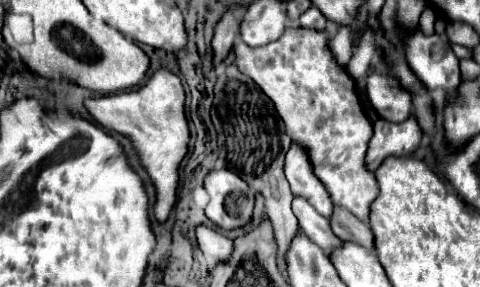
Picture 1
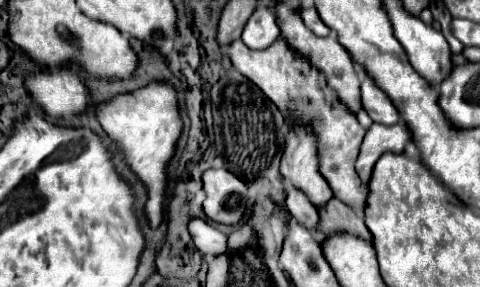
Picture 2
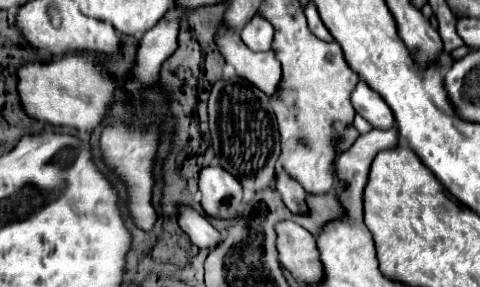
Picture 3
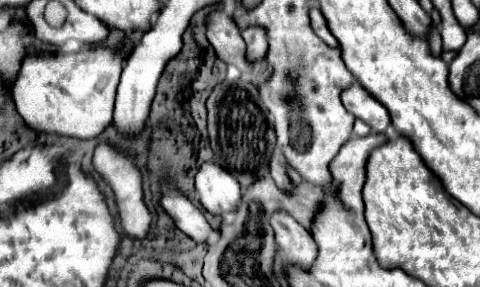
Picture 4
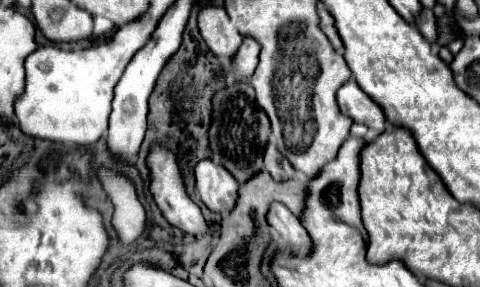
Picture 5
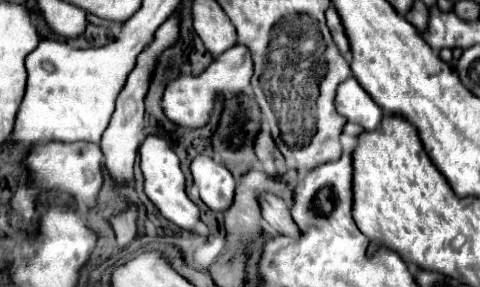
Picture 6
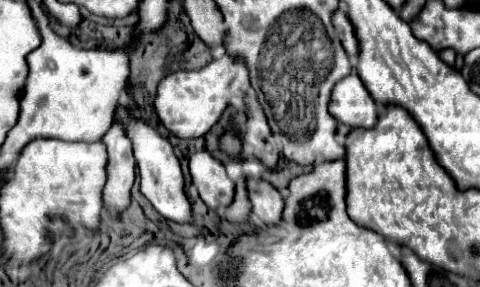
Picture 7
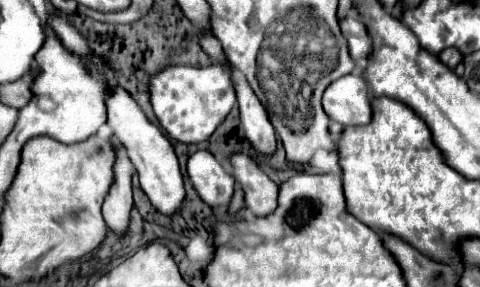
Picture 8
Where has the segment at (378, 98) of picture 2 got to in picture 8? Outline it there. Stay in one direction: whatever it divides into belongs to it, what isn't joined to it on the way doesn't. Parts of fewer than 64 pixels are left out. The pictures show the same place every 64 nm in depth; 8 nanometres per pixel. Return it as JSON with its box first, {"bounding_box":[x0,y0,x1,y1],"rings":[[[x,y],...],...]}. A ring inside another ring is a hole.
{"bounding_box":[324,74,372,126],"rings":[[[348,74],[324,92],[324,110],[330,120],[342,126],[364,126],[372,118],[368,86],[362,76]]]}

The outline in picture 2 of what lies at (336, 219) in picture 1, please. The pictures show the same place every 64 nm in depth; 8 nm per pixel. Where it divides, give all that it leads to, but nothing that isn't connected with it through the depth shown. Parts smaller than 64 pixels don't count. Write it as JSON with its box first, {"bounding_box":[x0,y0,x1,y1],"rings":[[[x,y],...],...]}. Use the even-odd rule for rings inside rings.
{"bounding_box":[320,198,372,240],"rings":[[[332,198],[322,210],[320,210],[320,230],[324,230],[324,234],[334,236],[340,232],[348,232],[354,234],[362,240],[372,240],[372,234],[368,232],[364,220],[344,202]]]}

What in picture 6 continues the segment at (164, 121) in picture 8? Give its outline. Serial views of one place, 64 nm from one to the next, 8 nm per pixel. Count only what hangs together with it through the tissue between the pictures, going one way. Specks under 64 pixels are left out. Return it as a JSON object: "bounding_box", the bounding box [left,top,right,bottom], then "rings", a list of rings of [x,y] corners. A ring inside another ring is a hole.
{"bounding_box":[162,46,254,128],"rings":[[[246,46],[230,48],[220,58],[216,58],[204,74],[200,74],[200,76],[180,76],[180,78],[168,82],[168,86],[164,90],[164,98],[162,98],[162,108],[164,108],[166,116],[178,126],[186,126],[186,128],[204,126],[210,118],[212,104],[218,98],[218,94],[220,92],[238,94],[238,92],[246,90],[250,86],[252,72],[254,72],[254,64],[252,64],[250,50]]]}

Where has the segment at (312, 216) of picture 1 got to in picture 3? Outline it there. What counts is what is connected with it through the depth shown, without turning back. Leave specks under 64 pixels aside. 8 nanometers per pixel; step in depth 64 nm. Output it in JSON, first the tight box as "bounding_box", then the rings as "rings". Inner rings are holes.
{"bounding_box":[276,172,308,214],"rings":[[[278,172],[278,182],[276,182],[276,190],[280,192],[284,204],[290,208],[290,212],[298,212],[298,214],[308,214],[308,204],[306,204],[306,190],[292,180],[286,172]]]}

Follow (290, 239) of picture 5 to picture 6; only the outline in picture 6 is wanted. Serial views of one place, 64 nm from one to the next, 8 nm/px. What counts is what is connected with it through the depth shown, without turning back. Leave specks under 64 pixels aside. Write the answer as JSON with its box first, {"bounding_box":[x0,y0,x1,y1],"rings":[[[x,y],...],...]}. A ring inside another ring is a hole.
{"bounding_box":[260,194,300,238],"rings":[[[266,194],[260,204],[262,204],[262,218],[270,226],[274,226],[274,230],[278,230],[278,234],[290,236],[290,238],[300,236],[300,228],[296,228],[296,222],[292,222],[290,206],[282,198]]]}

